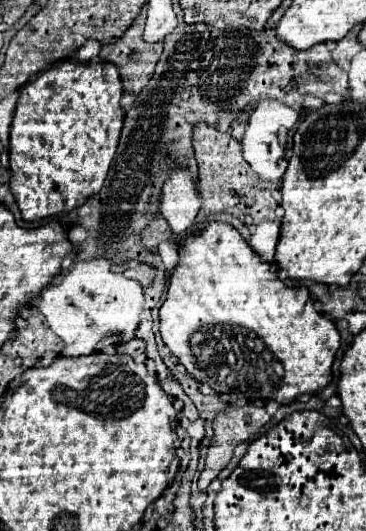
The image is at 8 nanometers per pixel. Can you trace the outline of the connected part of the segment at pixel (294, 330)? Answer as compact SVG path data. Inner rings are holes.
M210 222L206 226L206 230L202 230L200 234L192 234L184 240L184 244L180 248L180 260L170 276L166 302L160 308L160 336L192 378L196 378L198 382L206 382L218 394L236 394L240 402L258 402L260 406L264 406L270 400L276 400L278 404L290 404L302 392L316 392L316 390L328 386L332 380L332 362L334 362L336 350L340 348L340 334L338 334L334 322L314 308L310 292L304 286L284 284L278 278L278 274L274 272L272 264L260 260L260 256L246 244L246 240L240 236L240 232L232 224L224 224L224 222Z

